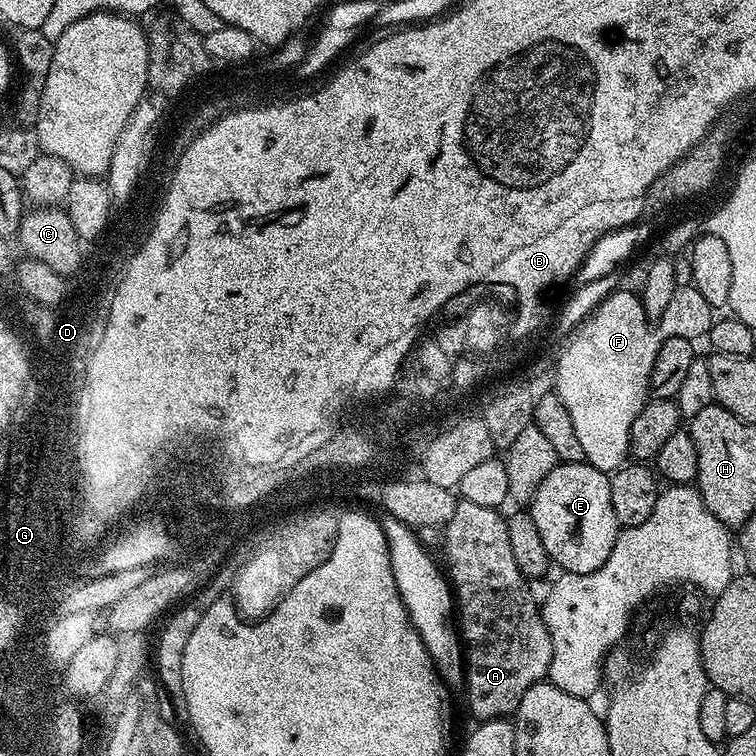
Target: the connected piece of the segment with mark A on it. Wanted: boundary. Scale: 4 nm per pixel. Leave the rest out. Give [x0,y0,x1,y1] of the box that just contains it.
[442,500,552,721]

